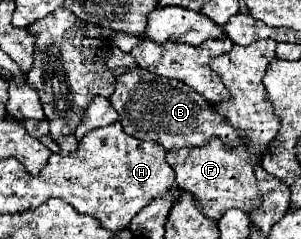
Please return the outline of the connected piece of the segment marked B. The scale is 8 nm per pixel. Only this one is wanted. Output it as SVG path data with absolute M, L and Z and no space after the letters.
M144 68L128 70L116 78L116 90L110 96L112 106L120 114L120 124L128 136L138 140L154 140L166 150L178 150L184 146L204 146L210 138L220 138L228 148L240 146L246 140L238 130L216 112L198 92L184 82L156 76Z

